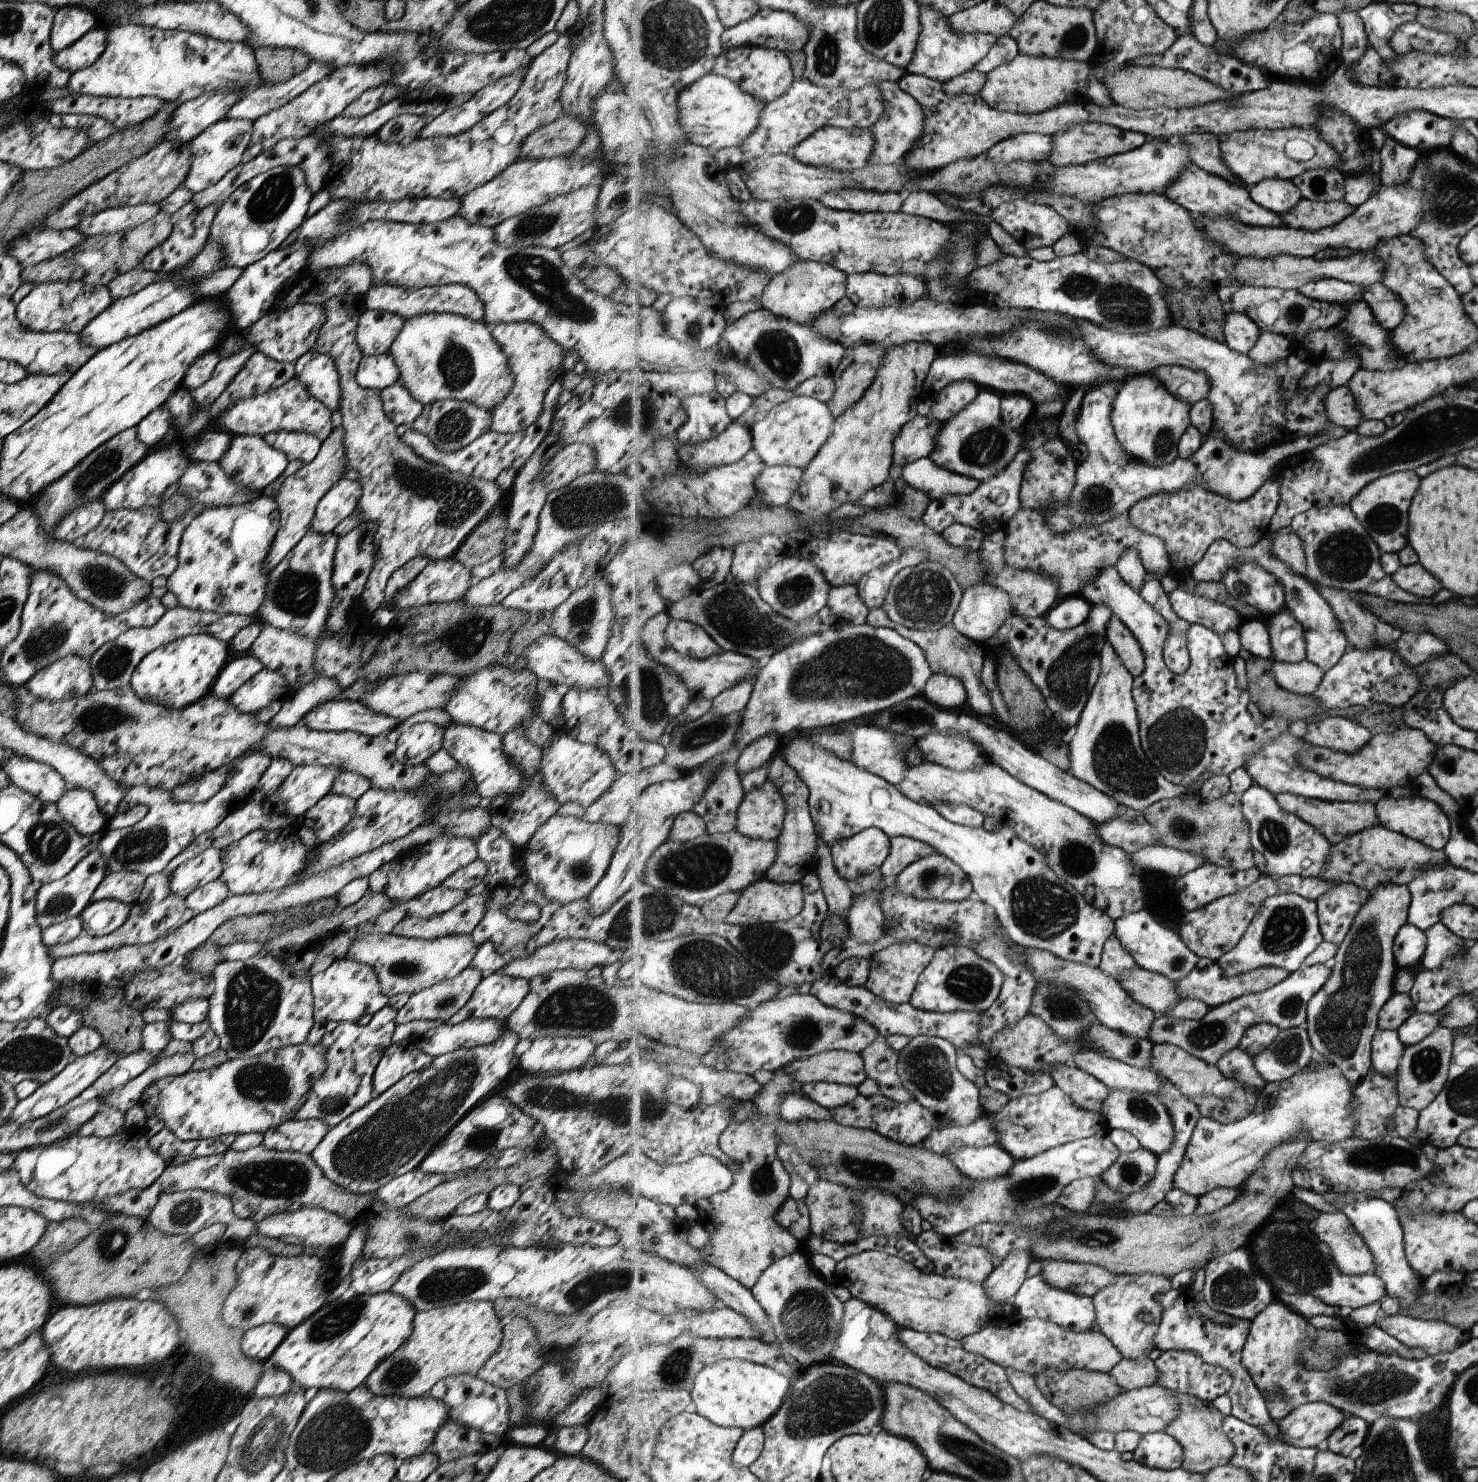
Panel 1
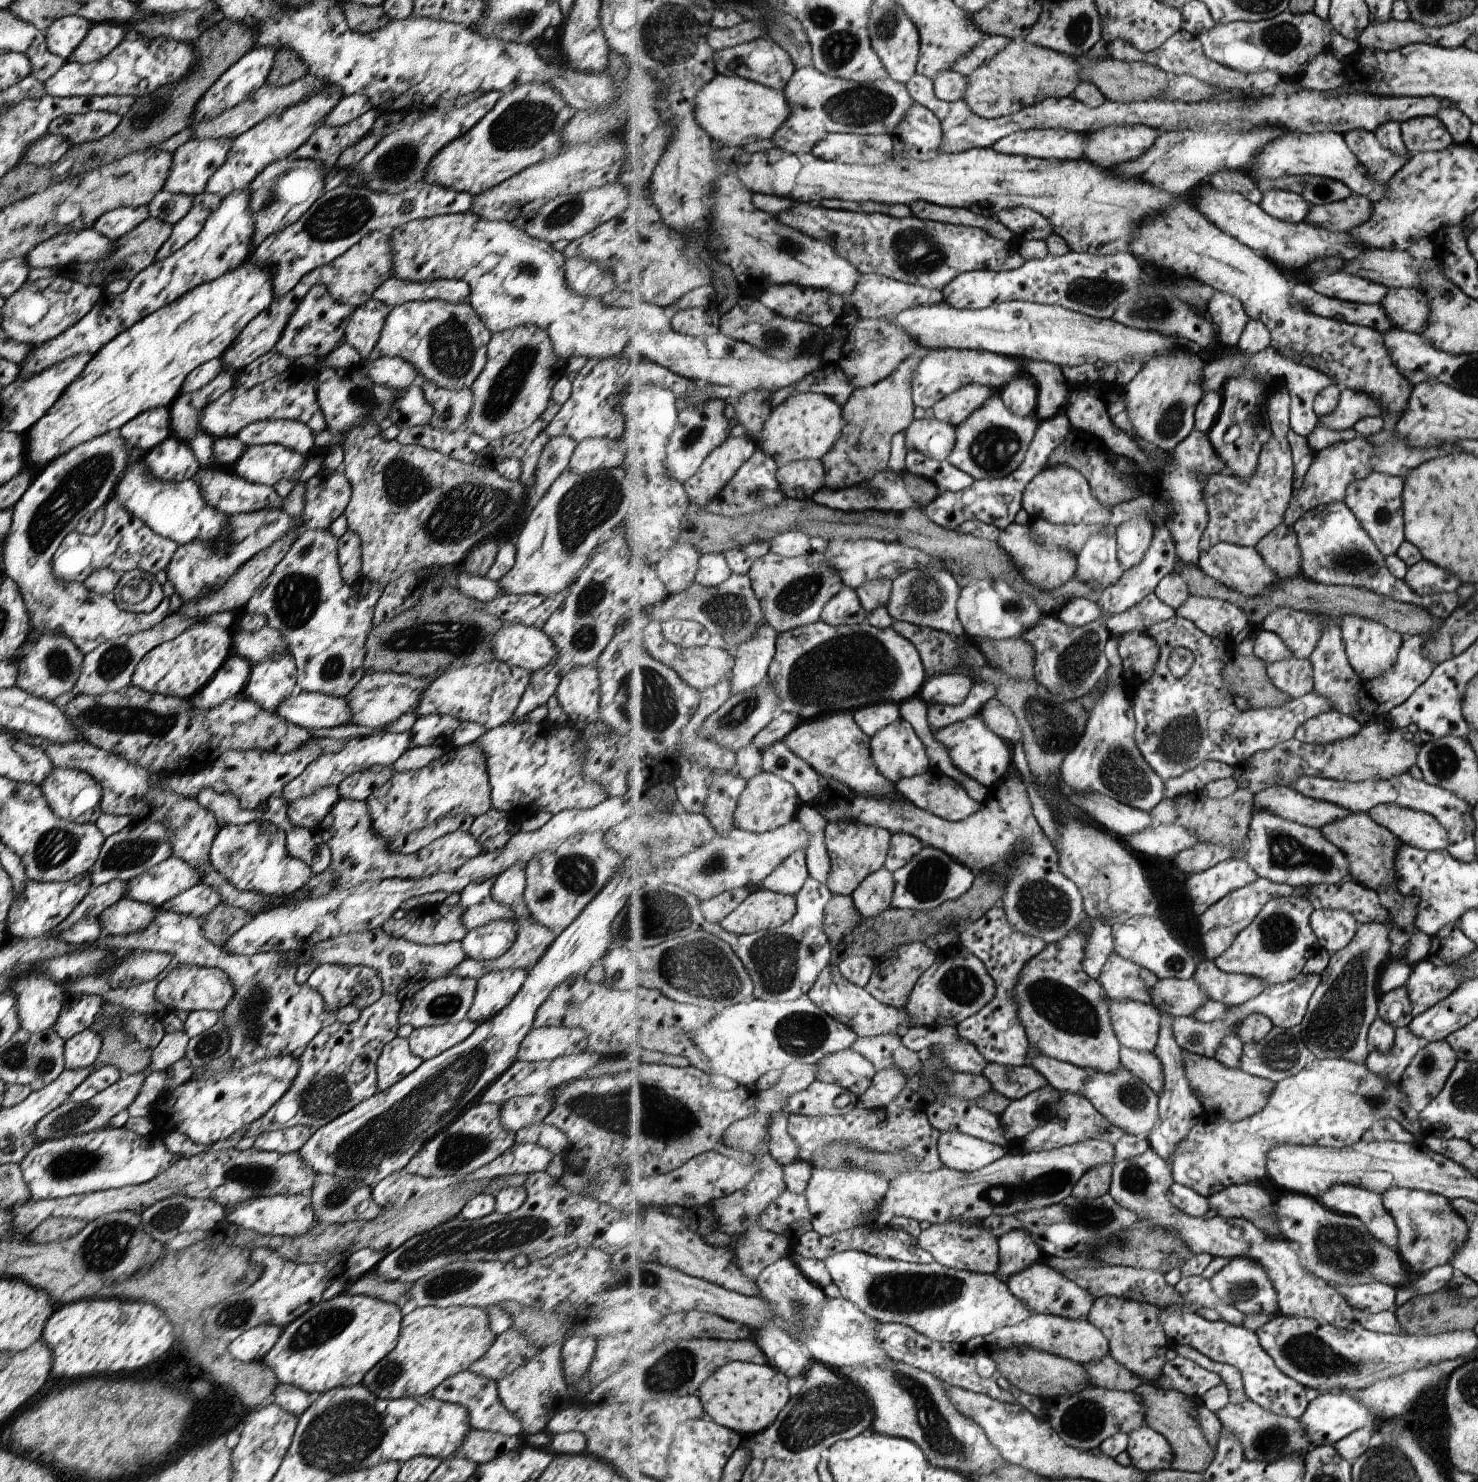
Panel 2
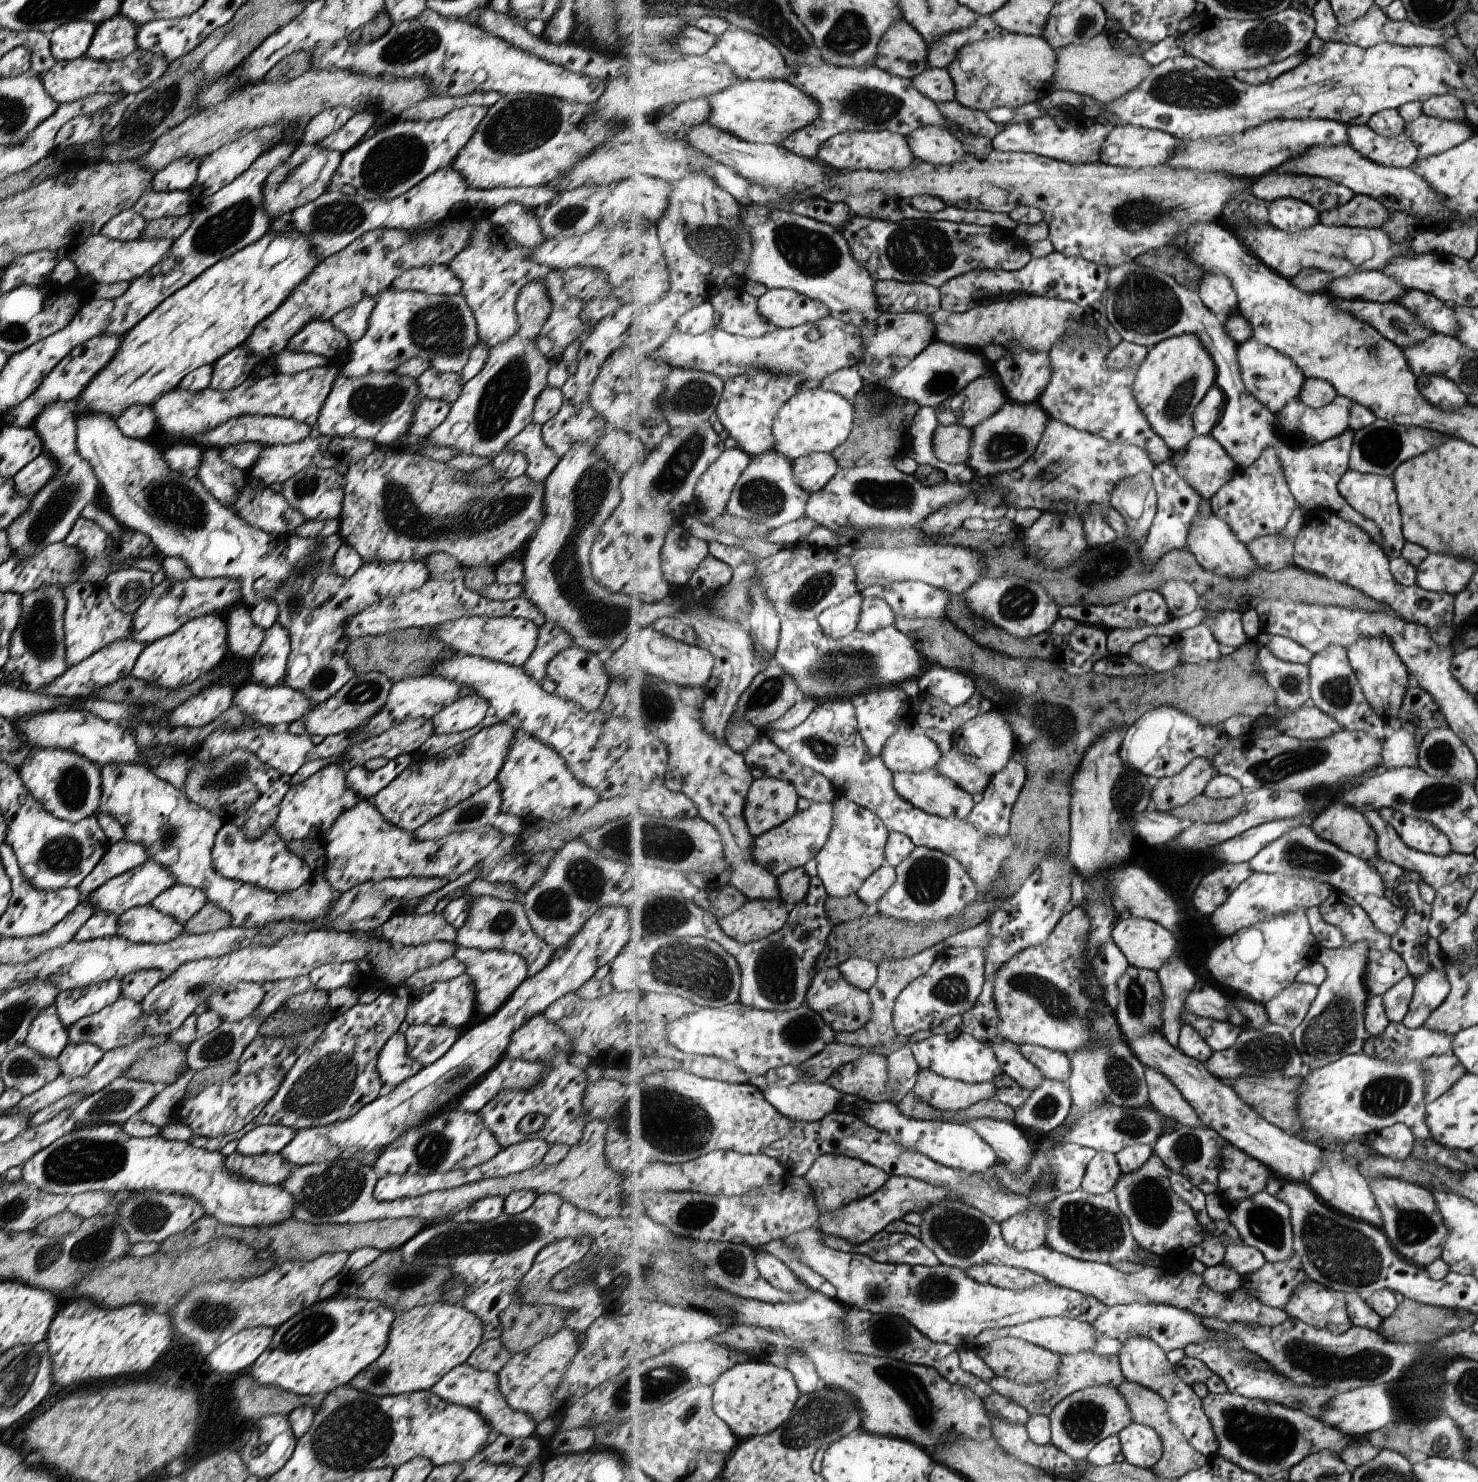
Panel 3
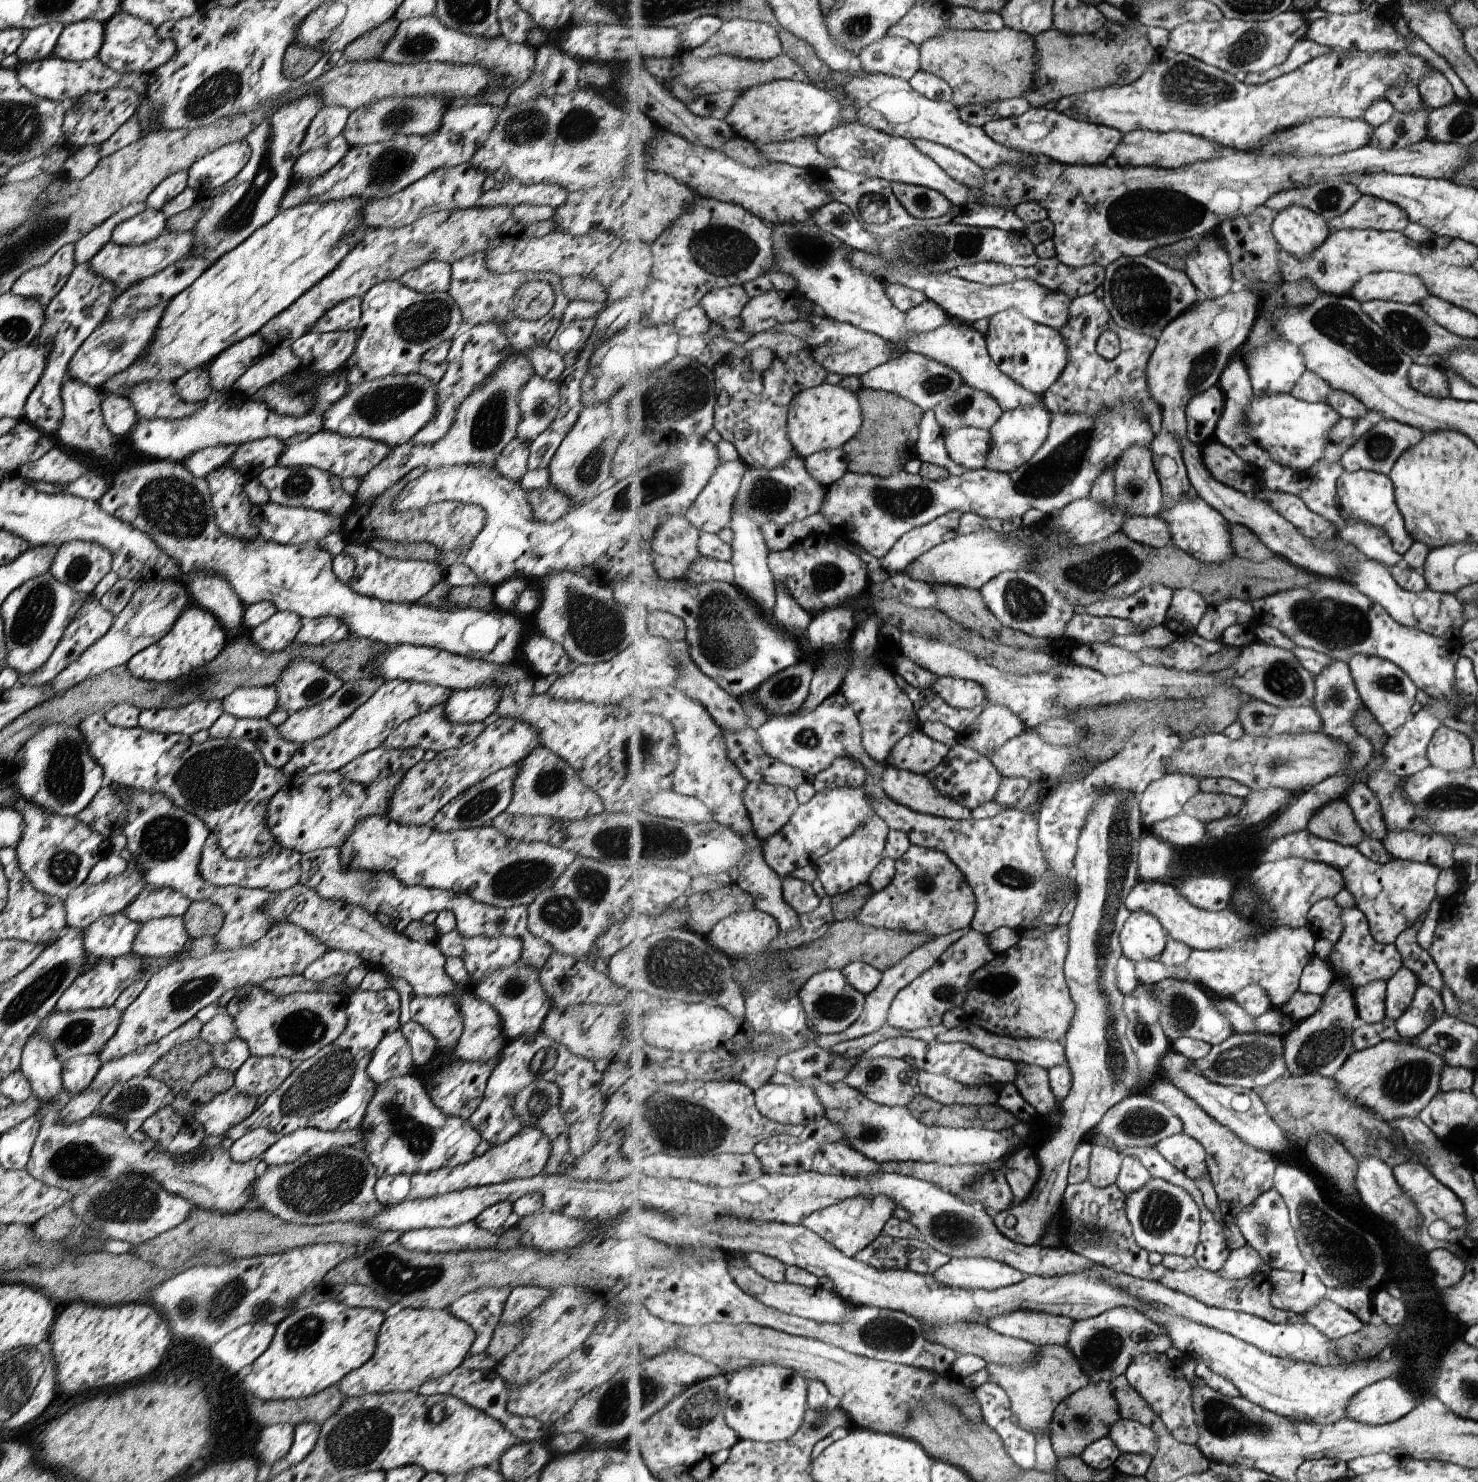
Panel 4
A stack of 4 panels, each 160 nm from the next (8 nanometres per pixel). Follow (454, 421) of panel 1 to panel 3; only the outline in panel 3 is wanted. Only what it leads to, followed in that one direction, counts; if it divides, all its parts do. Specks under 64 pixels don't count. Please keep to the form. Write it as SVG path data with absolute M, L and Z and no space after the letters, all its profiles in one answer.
M429 366L416 378L416 387L422 397L445 401L451 406L460 397L463 386L459 376L459 373L440 373Z

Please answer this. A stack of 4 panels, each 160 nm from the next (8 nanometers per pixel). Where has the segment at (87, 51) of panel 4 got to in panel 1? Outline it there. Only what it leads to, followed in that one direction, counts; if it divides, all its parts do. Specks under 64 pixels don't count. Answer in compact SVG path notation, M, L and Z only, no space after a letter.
M67 5L54 11L50 28L50 45L54 52L72 45L80 36L93 28L93 12L85 7Z

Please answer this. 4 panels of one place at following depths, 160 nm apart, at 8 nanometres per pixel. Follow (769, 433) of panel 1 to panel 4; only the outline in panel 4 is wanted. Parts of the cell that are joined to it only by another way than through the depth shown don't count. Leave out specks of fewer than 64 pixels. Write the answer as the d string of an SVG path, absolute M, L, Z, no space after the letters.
M827 382L799 393L790 408L788 435L799 456L830 449L843 449L864 423L864 412L858 393Z

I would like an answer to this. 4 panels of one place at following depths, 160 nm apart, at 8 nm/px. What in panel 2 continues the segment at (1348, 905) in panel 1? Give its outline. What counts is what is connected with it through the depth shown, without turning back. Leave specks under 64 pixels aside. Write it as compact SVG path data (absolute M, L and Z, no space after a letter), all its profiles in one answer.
M1320 908L1314 910L1312 927L1319 937L1321 946L1334 954L1355 938L1359 922L1352 912Z

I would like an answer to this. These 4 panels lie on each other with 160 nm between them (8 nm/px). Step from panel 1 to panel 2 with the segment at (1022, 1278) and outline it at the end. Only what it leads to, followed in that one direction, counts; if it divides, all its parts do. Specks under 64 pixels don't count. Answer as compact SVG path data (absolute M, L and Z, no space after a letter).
M1012 1230L999 1241L1001 1264L996 1275L1002 1281L1007 1282L1013 1275L1039 1263L1044 1256L1027 1231Z

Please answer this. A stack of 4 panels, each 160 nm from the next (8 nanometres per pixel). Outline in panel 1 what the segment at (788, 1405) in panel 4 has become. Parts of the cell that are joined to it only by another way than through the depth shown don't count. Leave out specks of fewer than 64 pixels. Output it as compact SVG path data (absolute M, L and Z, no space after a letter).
M725 1359L706 1366L692 1390L693 1410L722 1427L749 1430L763 1426L792 1392L793 1379L785 1371L741 1359Z

